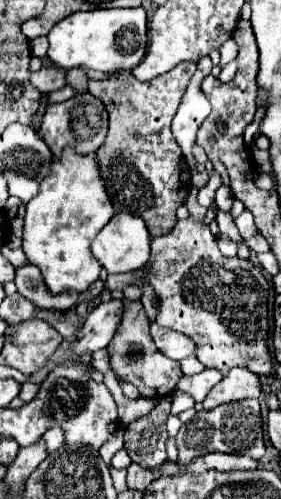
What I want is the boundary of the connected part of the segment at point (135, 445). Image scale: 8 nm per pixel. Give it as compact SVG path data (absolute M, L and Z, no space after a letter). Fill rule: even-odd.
M160 399L156 407L130 423L124 435L124 449L130 459L144 467L156 469L166 461L166 417L170 415L170 399Z

